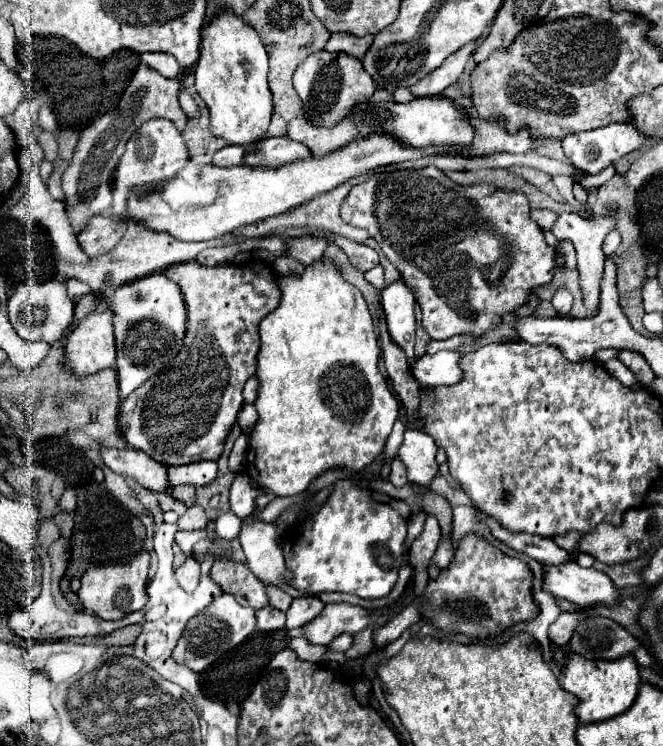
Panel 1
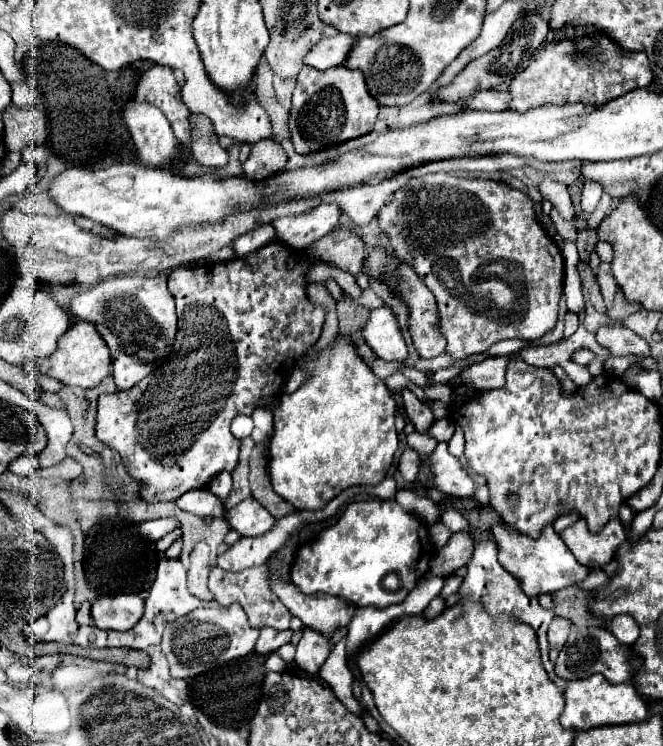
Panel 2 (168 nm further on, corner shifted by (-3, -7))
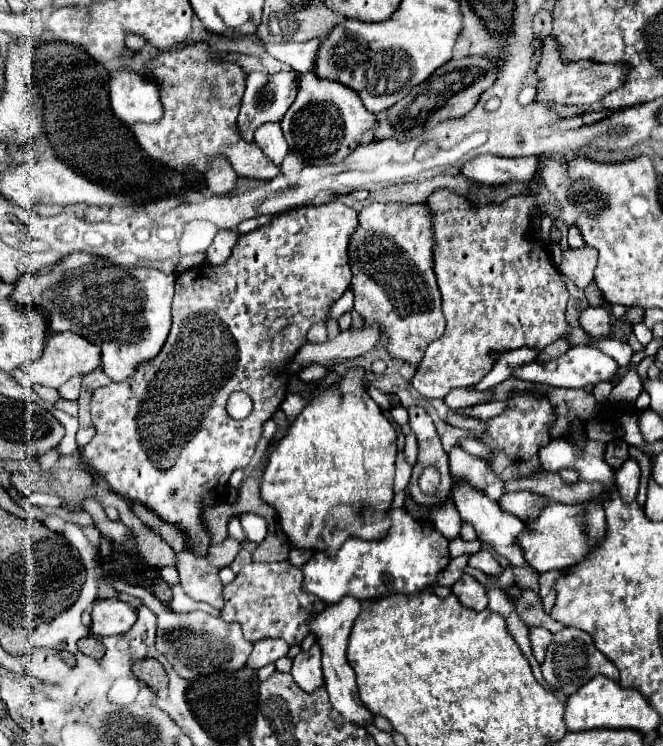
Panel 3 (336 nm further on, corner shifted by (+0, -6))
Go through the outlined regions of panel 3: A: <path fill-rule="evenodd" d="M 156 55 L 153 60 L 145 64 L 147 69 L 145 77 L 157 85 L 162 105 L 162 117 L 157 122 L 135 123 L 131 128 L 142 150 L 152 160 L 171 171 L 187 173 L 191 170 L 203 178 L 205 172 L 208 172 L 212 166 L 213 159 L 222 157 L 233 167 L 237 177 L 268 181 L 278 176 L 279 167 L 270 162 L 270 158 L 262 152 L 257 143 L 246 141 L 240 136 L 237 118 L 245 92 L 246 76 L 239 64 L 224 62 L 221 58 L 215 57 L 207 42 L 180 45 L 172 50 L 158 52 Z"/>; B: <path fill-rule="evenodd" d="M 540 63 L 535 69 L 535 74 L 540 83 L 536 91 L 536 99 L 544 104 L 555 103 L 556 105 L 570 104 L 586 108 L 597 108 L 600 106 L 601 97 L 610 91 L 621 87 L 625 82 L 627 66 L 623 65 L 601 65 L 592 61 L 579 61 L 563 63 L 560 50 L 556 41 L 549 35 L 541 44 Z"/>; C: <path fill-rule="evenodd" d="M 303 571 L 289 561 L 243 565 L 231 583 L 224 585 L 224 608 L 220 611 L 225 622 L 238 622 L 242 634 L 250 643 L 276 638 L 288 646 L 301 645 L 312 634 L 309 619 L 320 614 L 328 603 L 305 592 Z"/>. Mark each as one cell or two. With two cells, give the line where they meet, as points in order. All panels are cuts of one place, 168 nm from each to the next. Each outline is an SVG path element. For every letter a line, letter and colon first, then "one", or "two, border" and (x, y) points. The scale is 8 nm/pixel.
A: one
B: one
C: one

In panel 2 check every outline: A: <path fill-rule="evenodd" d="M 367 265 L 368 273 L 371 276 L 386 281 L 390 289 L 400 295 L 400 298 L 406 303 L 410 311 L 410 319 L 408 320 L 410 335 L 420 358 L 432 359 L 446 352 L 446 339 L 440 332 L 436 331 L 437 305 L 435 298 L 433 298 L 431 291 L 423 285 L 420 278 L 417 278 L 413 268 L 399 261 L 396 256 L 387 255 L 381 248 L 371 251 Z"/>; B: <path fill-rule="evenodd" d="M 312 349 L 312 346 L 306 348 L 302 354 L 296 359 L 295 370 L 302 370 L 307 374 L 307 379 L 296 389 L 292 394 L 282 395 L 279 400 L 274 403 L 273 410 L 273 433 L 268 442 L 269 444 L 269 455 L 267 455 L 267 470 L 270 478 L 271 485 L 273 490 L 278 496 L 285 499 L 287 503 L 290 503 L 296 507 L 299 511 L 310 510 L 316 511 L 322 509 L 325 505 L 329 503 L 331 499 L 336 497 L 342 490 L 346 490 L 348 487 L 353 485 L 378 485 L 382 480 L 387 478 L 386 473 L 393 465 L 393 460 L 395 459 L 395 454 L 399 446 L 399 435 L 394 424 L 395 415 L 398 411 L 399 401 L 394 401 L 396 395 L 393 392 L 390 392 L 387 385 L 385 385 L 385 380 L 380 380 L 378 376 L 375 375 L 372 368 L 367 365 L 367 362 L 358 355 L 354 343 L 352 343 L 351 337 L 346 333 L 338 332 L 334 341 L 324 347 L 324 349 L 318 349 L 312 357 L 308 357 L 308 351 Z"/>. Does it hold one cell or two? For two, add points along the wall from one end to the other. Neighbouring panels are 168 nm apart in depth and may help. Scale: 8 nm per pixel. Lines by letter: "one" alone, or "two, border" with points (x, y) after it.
A: one
B: one

